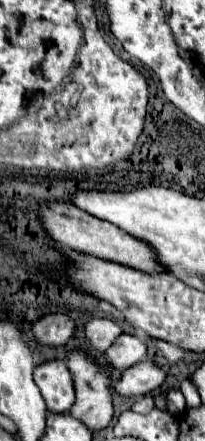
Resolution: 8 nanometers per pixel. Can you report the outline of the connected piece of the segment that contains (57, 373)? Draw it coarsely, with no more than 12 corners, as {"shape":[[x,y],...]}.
{"shape":[[59,359],[37,365],[35,383],[51,413],[75,403]]}

